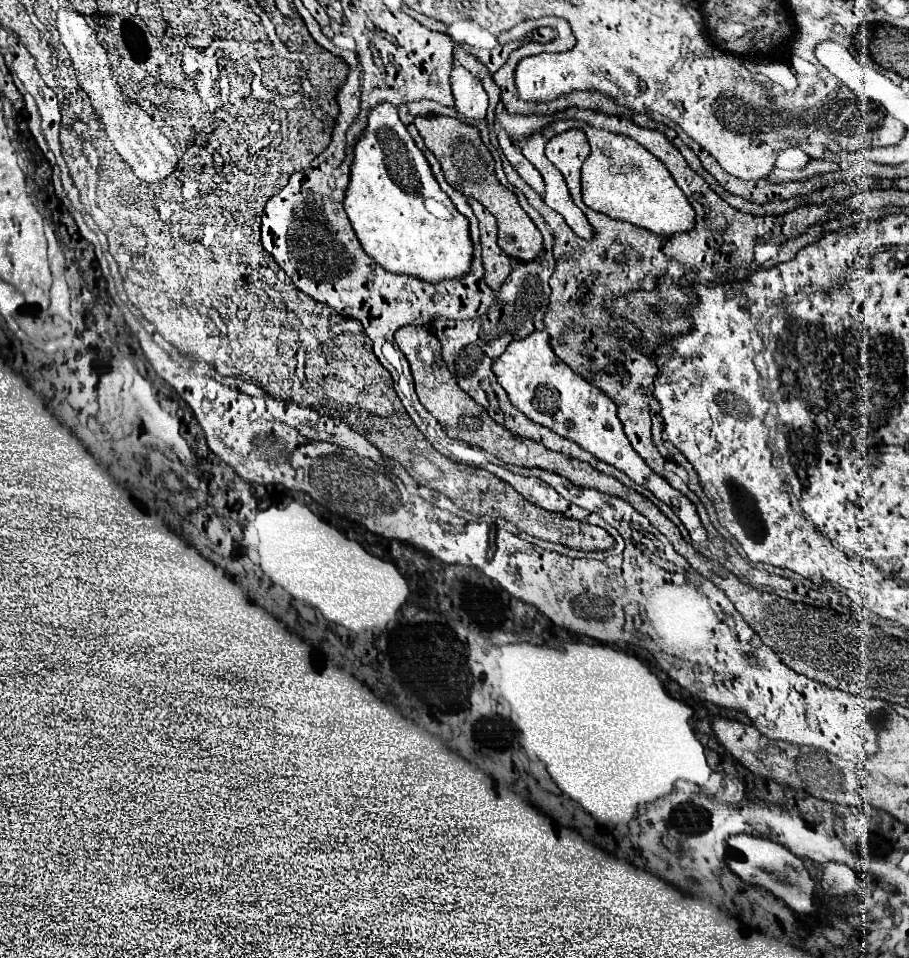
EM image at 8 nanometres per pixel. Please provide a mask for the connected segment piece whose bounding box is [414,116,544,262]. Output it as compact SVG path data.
M418 116L414 124L420 136L424 138L426 148L440 160L446 180L462 194L480 200L496 216L500 248L516 260L522 260L522 262L536 260L536 256L540 256L540 252L544 250L542 234L532 222L532 218L518 204L518 196L498 182L494 172L494 158L490 150L484 146L484 142L480 140L478 130L450 116L428 116L428 118Z

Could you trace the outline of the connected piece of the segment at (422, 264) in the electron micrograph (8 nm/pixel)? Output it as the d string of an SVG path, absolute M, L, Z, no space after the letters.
M380 104L368 116L368 130L354 148L344 210L364 252L392 274L406 274L428 284L438 284L440 280L458 280L466 276L472 266L474 244L470 238L470 220L456 212L452 200L438 186L428 160L416 148L412 136L398 118L398 108L392 104Z

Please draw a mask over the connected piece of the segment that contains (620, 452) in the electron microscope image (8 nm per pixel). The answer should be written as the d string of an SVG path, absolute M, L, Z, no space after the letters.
M546 330L532 332L522 340L510 342L504 354L494 362L492 370L498 378L498 384L506 390L510 402L520 412L524 412L536 424L550 428L554 434L576 442L578 446L594 454L598 460L622 470L630 480L648 488L658 500L674 508L676 516L690 532L694 544L706 542L706 528L702 526L694 504L682 492L674 490L666 482L666 478L658 476L656 472L652 472L652 468L648 468L648 464L644 464L644 458L634 452L630 440L624 434L624 426L620 424L616 404L600 388L592 386L582 376L572 372L568 364L564 364L552 352L550 336Z

